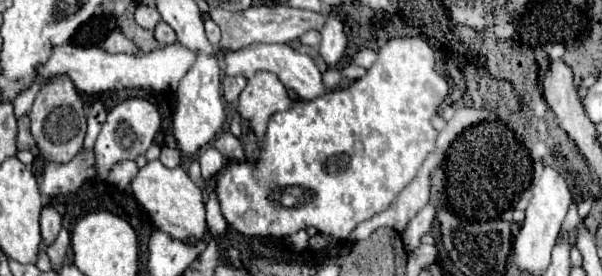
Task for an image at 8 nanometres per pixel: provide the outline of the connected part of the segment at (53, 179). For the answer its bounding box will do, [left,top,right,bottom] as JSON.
[40,149,96,197]

